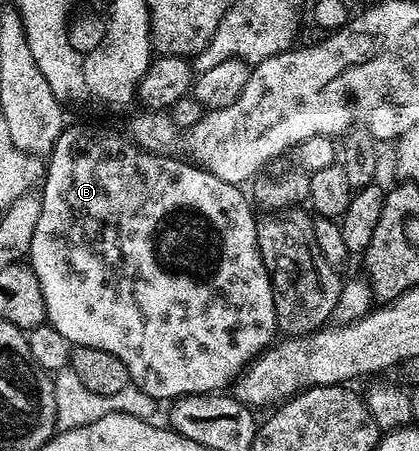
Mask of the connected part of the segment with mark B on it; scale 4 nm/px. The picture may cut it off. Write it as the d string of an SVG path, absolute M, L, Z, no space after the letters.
M69 124L58 135L47 158L42 180L44 193L39 194L40 214L34 223L32 242L26 250L27 256L32 256L30 264L38 275L38 283L42 283L42 295L48 312L47 324L62 331L62 335L66 335L73 346L98 347L102 351L110 351L110 355L118 355L118 359L126 363L129 382L160 403L187 397L189 393L227 390L227 385L229 388L273 344L278 333L272 284L256 242L258 217L257 214L252 214L253 206L250 201L248 206L247 199L240 194L241 186L226 183L208 170L201 169L199 165L184 161L175 161L172 155L147 153L128 140L123 132L107 133L104 129L87 129L84 125Z

